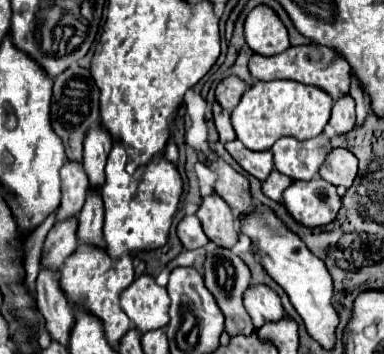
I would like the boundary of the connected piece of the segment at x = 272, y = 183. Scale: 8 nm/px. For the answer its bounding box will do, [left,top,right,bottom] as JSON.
[263,170,291,202]

